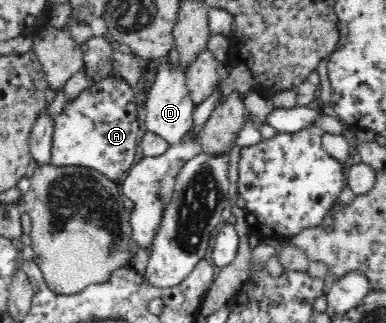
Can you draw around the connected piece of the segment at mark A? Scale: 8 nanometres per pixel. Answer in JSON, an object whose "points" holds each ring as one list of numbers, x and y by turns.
{"points":[[112,75,94,82,80,91,78,96,65,102,62,111,55,116,54,134,51,142,49,162,56,166,88,167,104,174,112,182,121,184,132,168,138,152,138,118,136,117,136,95,134,88,120,75]]}

